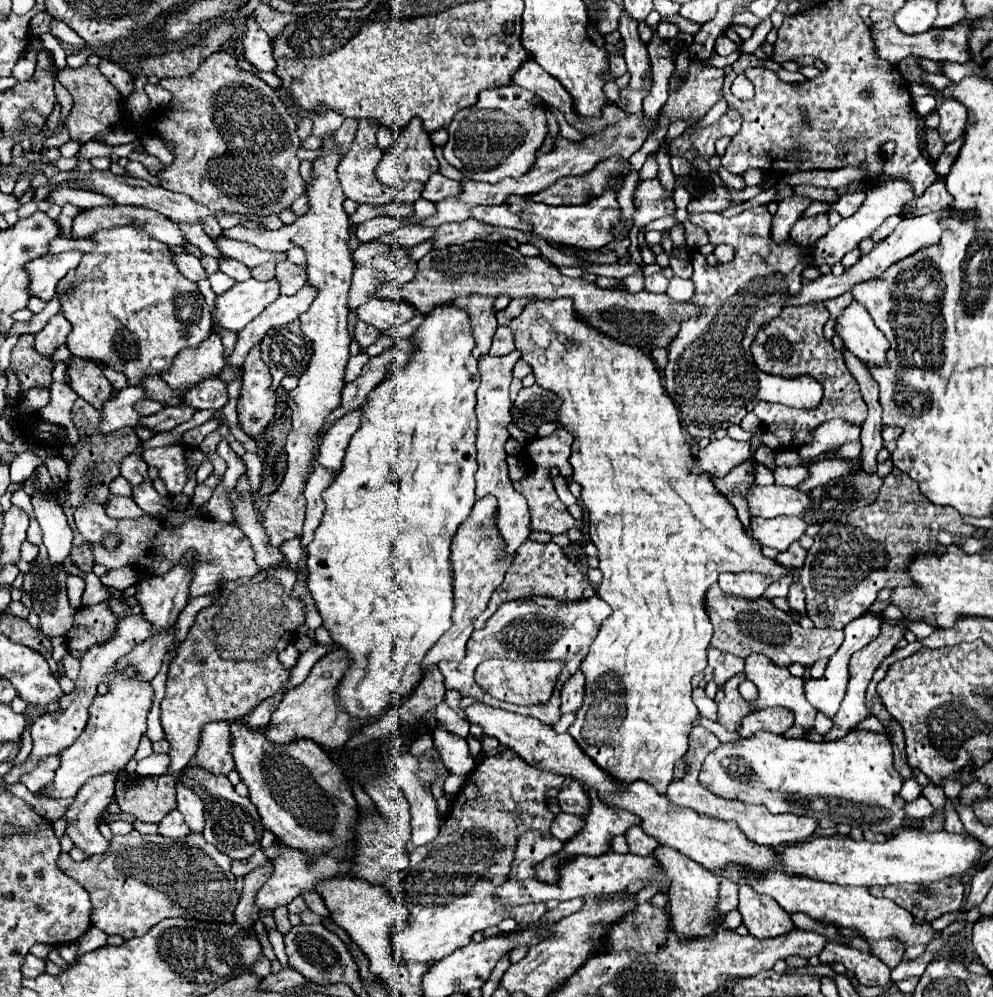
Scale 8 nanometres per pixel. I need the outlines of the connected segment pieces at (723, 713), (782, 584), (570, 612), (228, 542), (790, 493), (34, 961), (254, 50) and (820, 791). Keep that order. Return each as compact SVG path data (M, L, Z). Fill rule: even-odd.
M734 674L724 684L724 700L718 702L718 724L724 726L728 732L740 732L742 720L756 712L738 692L738 684L746 680L746 674Z
M786 577L782 580L775 581L768 586L763 596L768 599L773 599L776 597L786 597L791 583L792 578L790 577Z
M534 596L532 600L512 600L508 604L500 604L496 614L488 620L488 626L482 630L476 630L466 646L466 656L460 662L440 662L438 668L444 676L446 690L456 690L462 696L476 698L476 702L488 704L492 708L502 708L508 712L516 712L522 716L538 718L542 724L554 726L562 712L560 712L560 688L562 684L580 668L580 662L588 654L588 648L592 644L592 638L596 638L596 632L604 624L604 620L610 616L610 606L600 600L598 596L592 598L580 598L576 602L558 602L550 596ZM488 658L508 658L508 660L560 660L564 664L564 672L560 672L556 680L556 688L552 692L552 698L548 704L538 706L510 706L504 704L488 694L470 694L470 680L476 666Z
M94 502L76 508L74 520L80 534L92 548L94 562L104 564L106 568L140 566L140 568L152 568L156 574L162 574L168 572L174 564L178 564L188 548L194 548L198 566L194 570L190 596L202 596L216 590L216 582L220 578L222 582L236 580L236 578L252 578L258 572L252 544L248 544L248 538L244 536L244 532L240 532L240 528L236 528L236 524L222 524L216 520L208 520L206 516L188 516L182 528L164 526L158 518L152 516L144 516L138 520L116 520L106 514L104 506ZM106 536L118 538L118 546L114 550L104 548L102 540Z
M756 486L748 488L748 504L752 516L776 518L776 516L804 516L812 506L810 492L802 492L796 486Z
M28 954L20 970L22 970L22 976L24 978L36 978L36 976L40 976L44 972L44 960Z
M246 18L245 32L242 40L244 57L260 71L266 67L276 67L268 35L258 26L255 20Z
M858 730L832 742L786 740L784 736L762 732L754 738L740 740L736 744L722 744L714 752L710 752L708 758L704 760L700 782L718 796L738 798L748 804L764 804L772 814L790 812L800 816L812 816L816 820L828 818L832 822L842 822L850 828L872 830L886 836L894 834L906 824L906 812L904 812L906 800L900 796L900 788L904 780L894 770L892 744L886 734L878 734L870 730Z

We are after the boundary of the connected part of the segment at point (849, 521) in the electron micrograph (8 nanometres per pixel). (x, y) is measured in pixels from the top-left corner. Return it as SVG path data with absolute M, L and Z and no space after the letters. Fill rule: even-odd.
M894 468L880 488L880 496L876 502L856 508L850 512L850 516L842 522L824 522L820 532L814 538L812 548L808 550L808 558L804 568L800 568L800 584L806 590L806 612L808 618L814 622L816 628L844 628L850 620L862 616L868 612L870 604L876 600L878 592L882 588L898 588L908 586L910 580L904 578L904 566L918 550L932 550L936 548L938 540L936 534L940 530L948 530L952 534L970 536L974 532L974 526L966 524L962 520L962 514L948 506L936 506L932 504L920 488L916 488L916 482L906 474Z

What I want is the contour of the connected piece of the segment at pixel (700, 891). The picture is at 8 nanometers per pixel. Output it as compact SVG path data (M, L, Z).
M658 846L652 854L656 856L656 860L660 860L666 874L672 878L672 890L670 890L672 898L668 904L672 904L672 918L674 918L674 928L676 928L678 936L696 938L696 936L712 934L712 922L720 920L720 914L716 910L720 876L708 872L702 864L688 860L688 856L684 856L682 852L676 852L668 846Z

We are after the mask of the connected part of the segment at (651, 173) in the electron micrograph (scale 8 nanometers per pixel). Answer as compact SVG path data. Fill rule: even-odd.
M647 158L639 172L639 179L641 181L653 179L657 177L657 174L658 174L658 164L656 159Z

